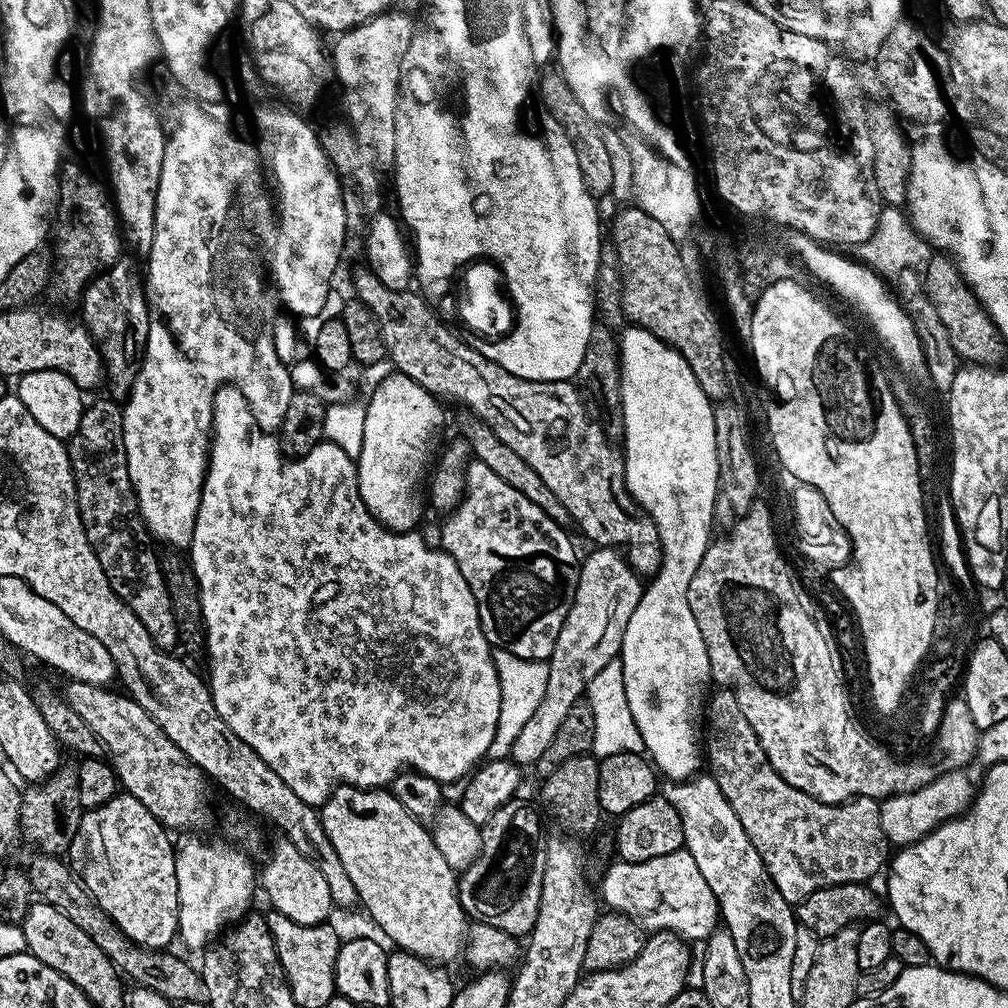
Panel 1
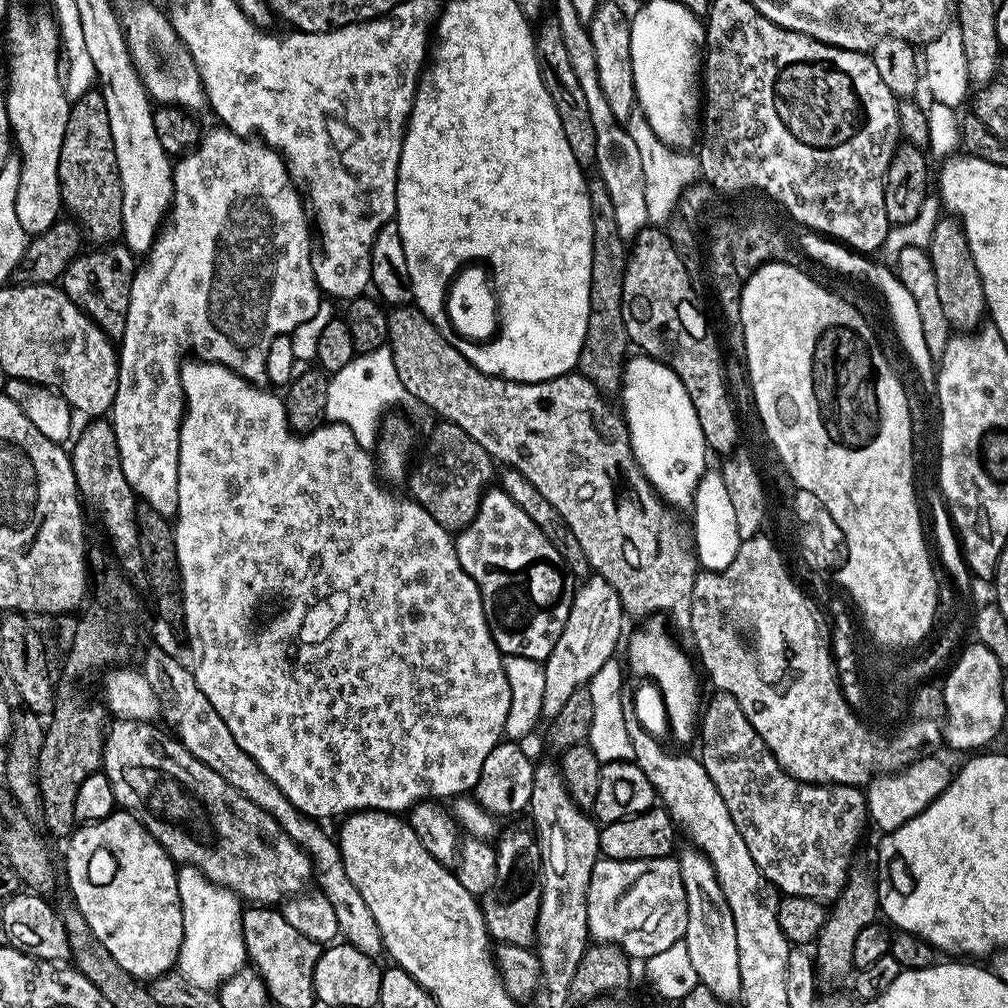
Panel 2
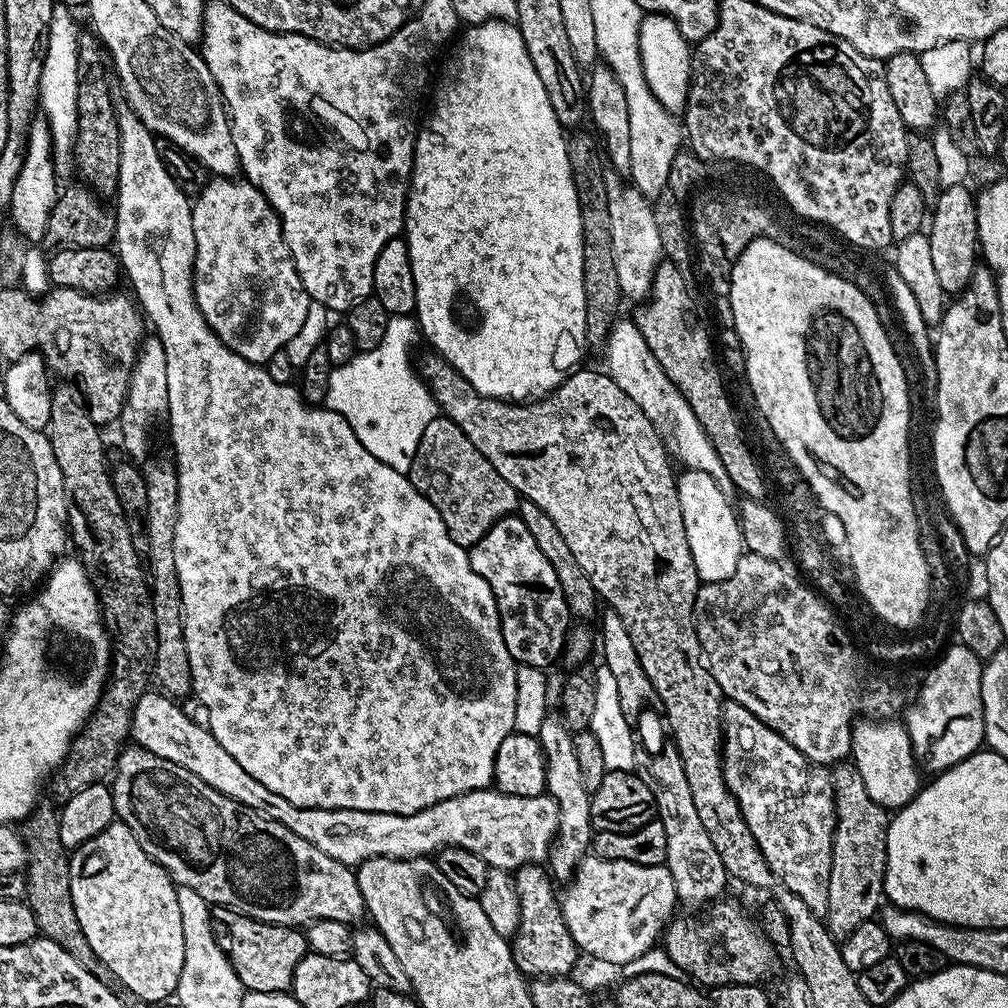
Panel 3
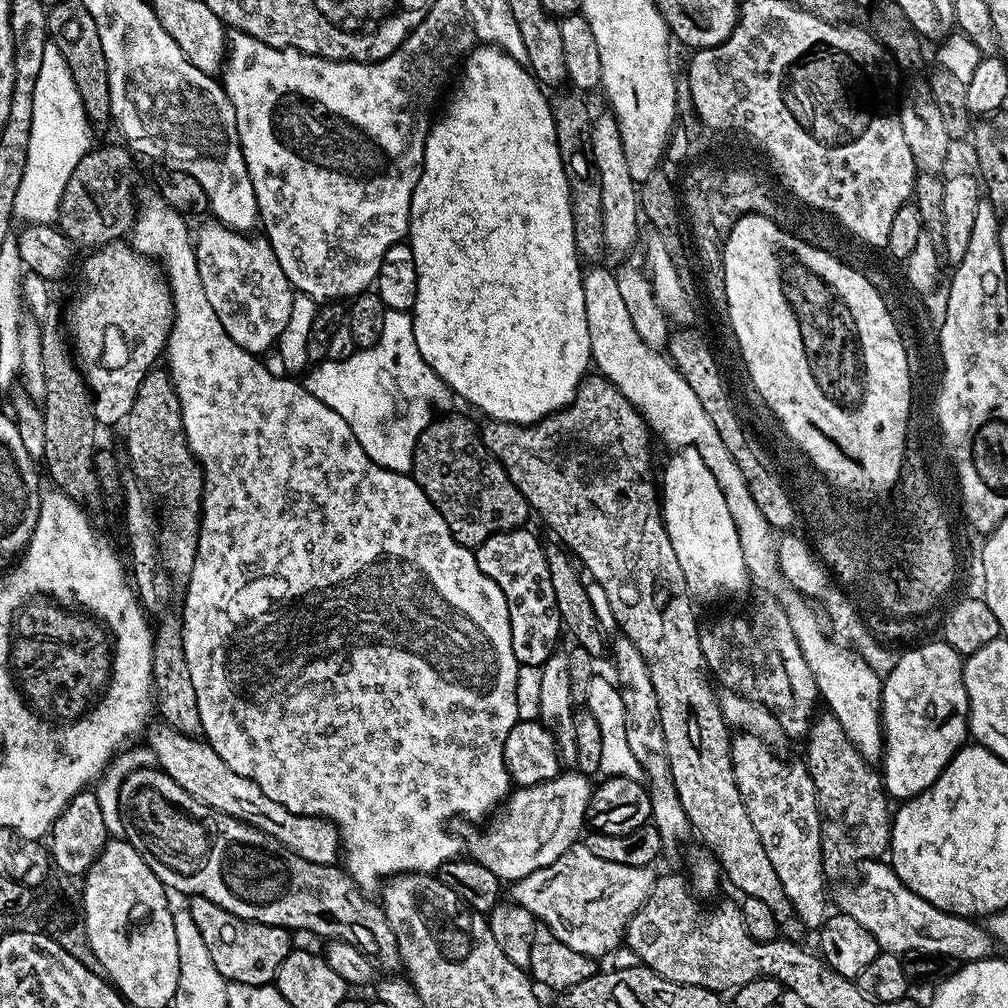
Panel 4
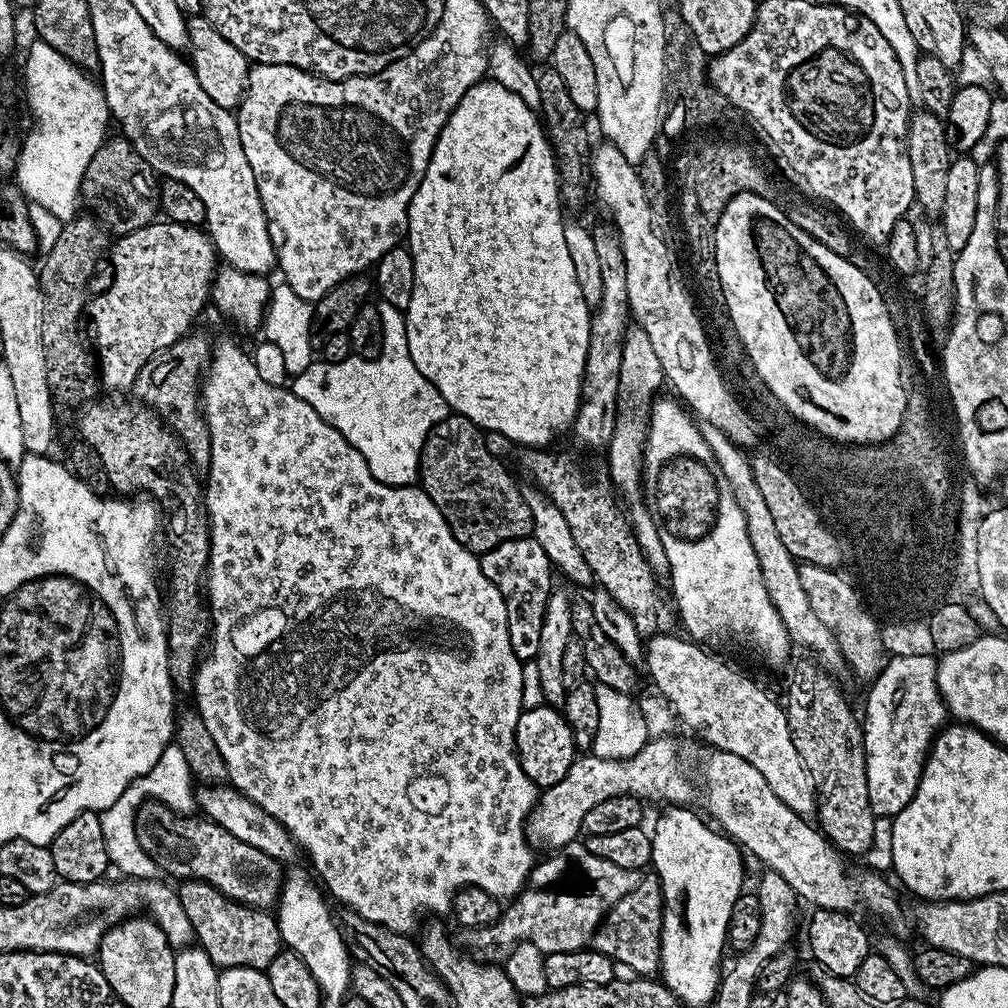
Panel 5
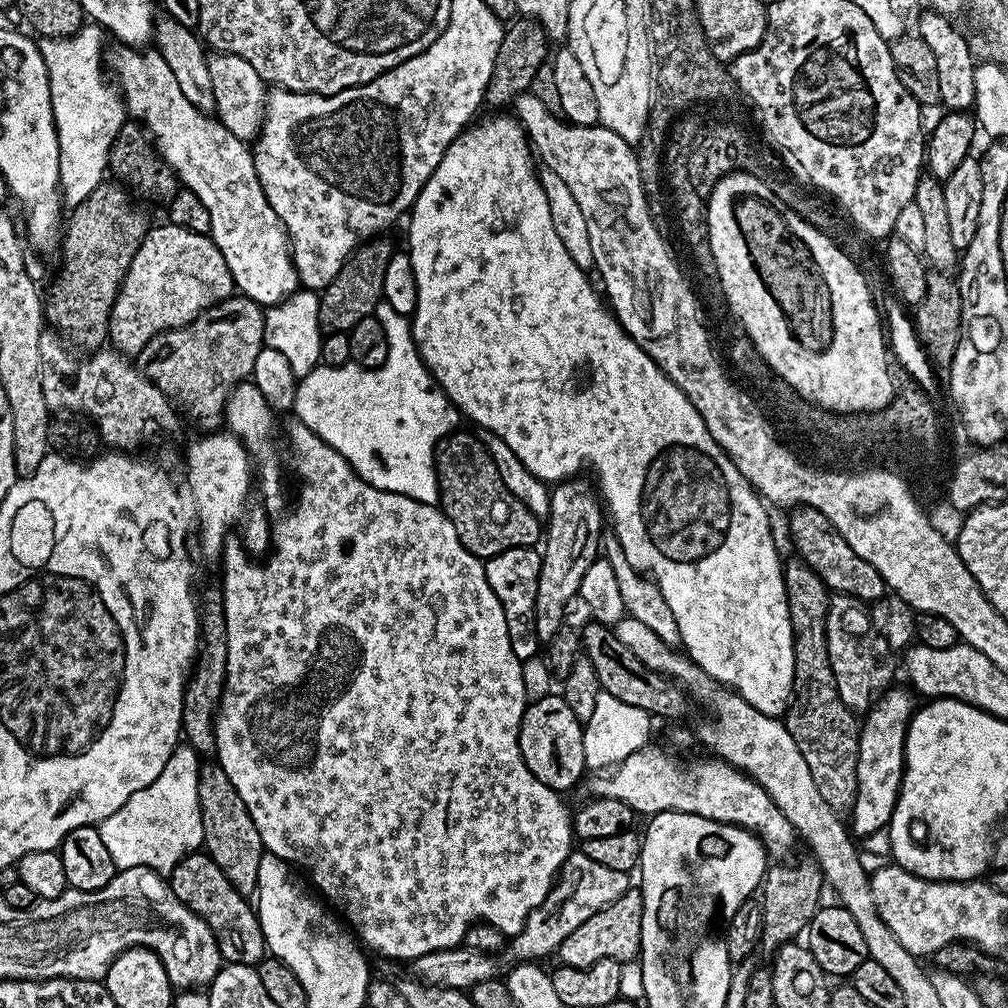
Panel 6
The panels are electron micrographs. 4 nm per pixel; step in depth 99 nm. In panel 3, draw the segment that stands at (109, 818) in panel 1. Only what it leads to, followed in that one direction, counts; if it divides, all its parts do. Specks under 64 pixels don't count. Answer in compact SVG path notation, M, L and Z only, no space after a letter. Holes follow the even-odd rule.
M113 822L68 857L70 898L90 947L134 995L148 1004L171 997L182 978L184 939L177 885L138 846L130 826Z

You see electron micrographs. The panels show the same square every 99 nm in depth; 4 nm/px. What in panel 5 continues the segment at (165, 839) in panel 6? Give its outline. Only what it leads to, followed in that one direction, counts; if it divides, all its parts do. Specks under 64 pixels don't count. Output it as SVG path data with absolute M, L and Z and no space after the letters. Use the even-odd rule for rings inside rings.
M175 742L162 750L162 758L158 758L144 776L139 776L106 813L104 836L108 840L108 859L120 871L117 873L134 880L154 880L161 875L152 857L142 850L136 833L136 809L148 801L167 804L177 814L191 813L191 808L194 808L194 777L190 766L186 766L186 757Z

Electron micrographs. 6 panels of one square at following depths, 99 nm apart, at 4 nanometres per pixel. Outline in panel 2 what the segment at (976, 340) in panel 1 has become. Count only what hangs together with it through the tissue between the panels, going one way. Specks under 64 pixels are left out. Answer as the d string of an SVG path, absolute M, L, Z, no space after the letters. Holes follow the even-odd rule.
M939 219L934 226L934 234L930 238L926 251L933 264L938 299L946 314L946 322L950 322L950 326L957 333L970 332L981 327L986 316L982 278L978 274L978 266L974 266L974 254L970 254L968 239L959 220Z

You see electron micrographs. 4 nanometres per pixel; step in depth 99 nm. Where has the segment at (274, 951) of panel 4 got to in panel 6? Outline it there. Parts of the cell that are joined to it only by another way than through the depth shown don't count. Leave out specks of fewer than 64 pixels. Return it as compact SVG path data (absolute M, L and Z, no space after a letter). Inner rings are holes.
M197 850L183 856L174 866L170 877L174 894L189 908L214 934L218 942L221 961L229 964L259 965L265 959L266 945L260 918L255 907L234 890L230 878L215 864L211 856Z

